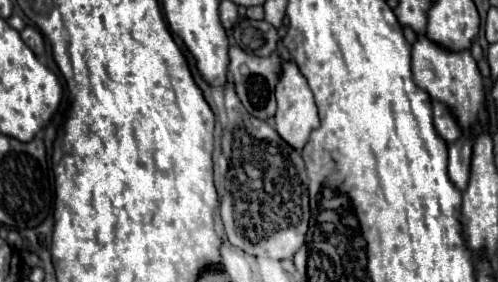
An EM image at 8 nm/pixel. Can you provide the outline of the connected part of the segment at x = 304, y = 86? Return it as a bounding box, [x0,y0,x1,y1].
[276,61,320,151]

